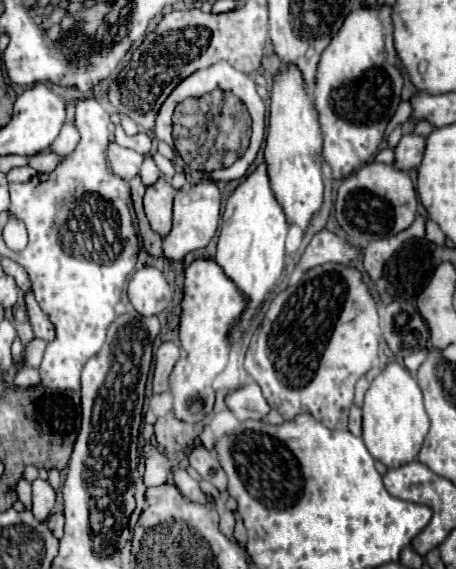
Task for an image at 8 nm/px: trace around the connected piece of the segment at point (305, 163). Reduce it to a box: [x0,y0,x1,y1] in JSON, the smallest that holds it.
[264,66,324,232]

